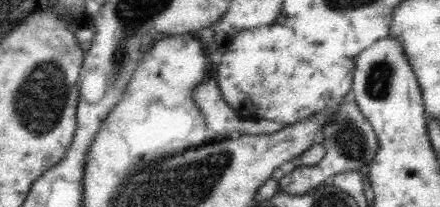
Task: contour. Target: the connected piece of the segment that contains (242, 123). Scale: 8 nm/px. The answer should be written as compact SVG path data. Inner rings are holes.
M206 77L194 88L192 94L197 108L206 120L212 135L221 134L227 139L241 134L269 134L282 124L261 119L243 119L221 98L215 77Z

